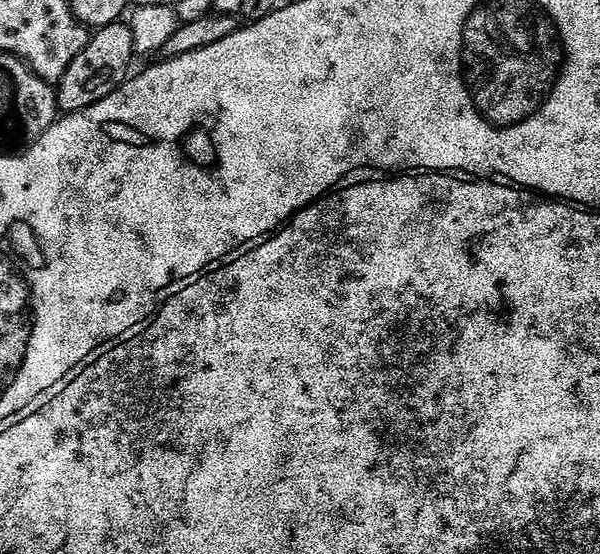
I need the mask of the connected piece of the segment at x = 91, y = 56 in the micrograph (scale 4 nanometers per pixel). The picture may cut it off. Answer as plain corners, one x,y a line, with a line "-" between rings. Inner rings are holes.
125,23
97,29
87,39
84,50
72,58
72,66
64,74
64,78
56,86
59,109
63,113
79,112
112,94
120,85
125,84
130,63
136,60
133,46
133,30
-
127,71
127,72
126,72

